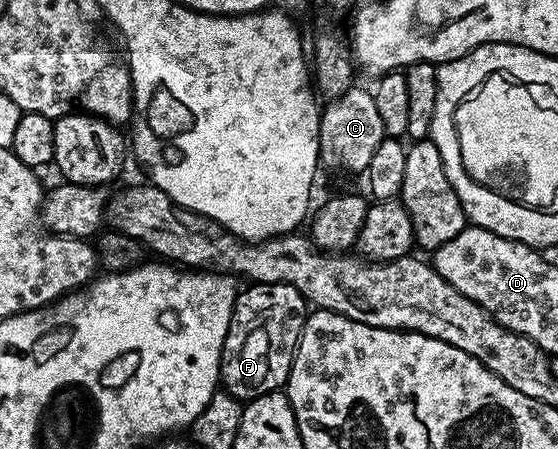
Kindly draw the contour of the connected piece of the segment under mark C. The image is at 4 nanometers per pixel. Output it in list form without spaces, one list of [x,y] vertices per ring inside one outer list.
[[[355,85],[329,106],[327,111],[325,108],[321,112],[318,121],[318,157],[321,166],[330,171],[366,172],[368,161],[372,161],[380,141],[387,138],[373,94],[367,88],[365,91],[361,85]]]

